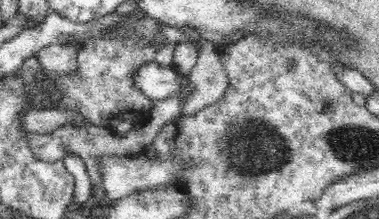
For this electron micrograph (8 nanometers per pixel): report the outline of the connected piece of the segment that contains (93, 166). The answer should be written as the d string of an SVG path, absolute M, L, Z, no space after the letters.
M179 74L179 82L181 82L181 89L177 93L173 93L171 97L167 99L156 100L154 107L151 110L151 115L141 121L136 127L127 131L124 135L117 134L113 129L105 126L93 125L91 123L87 125L66 125L62 128L48 133L39 134L37 132L29 133L27 142L32 148L32 154L45 162L54 162L57 160L63 160L67 155L76 155L83 159L90 175L90 181L93 181L96 189L103 191L103 178L101 178L101 172L99 172L99 164L97 159L107 156L107 158L139 158L145 155L145 149L151 147L153 139L159 134L161 127L167 123L167 121L174 120L175 117L182 115L181 108L185 101L185 95L182 94L184 87L187 85L187 75Z

